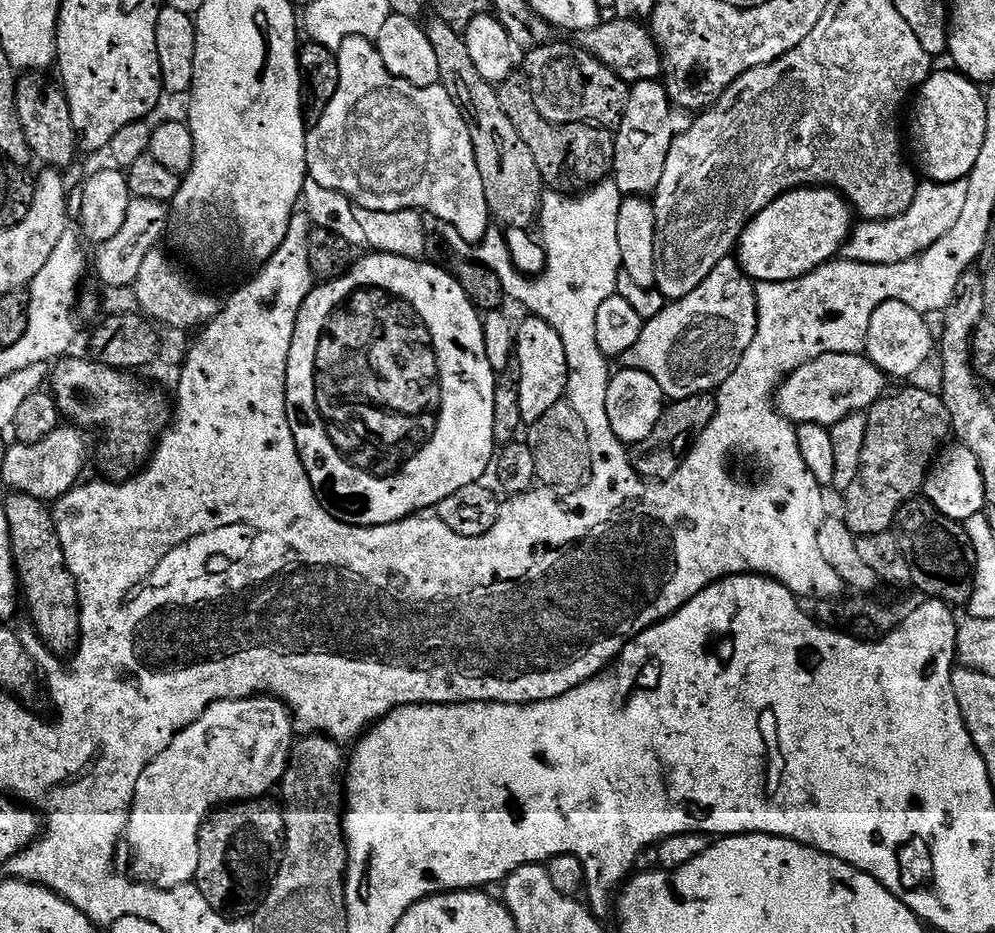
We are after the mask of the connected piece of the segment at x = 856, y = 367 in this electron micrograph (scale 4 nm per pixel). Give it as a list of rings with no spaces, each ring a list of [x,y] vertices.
[[[822,354],[785,376],[774,393],[774,407],[793,425],[834,425],[852,413],[863,413],[877,404],[890,388],[889,377],[867,355]]]

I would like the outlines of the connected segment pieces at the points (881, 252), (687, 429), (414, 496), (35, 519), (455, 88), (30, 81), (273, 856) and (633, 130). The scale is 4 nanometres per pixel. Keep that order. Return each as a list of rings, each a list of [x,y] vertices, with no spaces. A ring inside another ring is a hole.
[[[955,180],[949,184],[924,182],[916,189],[914,202],[893,220],[865,220],[857,223],[848,233],[842,249],[843,259],[857,260],[860,264],[893,264],[906,262],[920,252],[925,252],[954,222],[958,222],[966,203],[967,180]]]
[[[708,394],[669,403],[660,415],[658,426],[654,426],[654,430],[650,430],[650,434],[642,438],[642,442],[631,445],[630,459],[634,471],[649,482],[669,480],[680,469],[680,462],[690,445],[700,435],[701,430],[712,421],[715,413],[716,401]]]
[[[385,252],[367,254],[352,269],[341,271],[335,278],[317,283],[296,310],[296,325],[288,350],[284,375],[284,401],[290,434],[294,434],[296,453],[308,475],[310,486],[320,505],[343,524],[357,524],[359,528],[373,528],[393,524],[410,516],[435,509],[454,490],[485,479],[494,464],[498,445],[494,438],[494,386],[497,373],[493,372],[484,342],[484,322],[481,313],[466,298],[462,286],[436,264],[423,259],[411,260],[391,256]]]
[[[9,493],[2,505],[10,536],[13,569],[26,600],[28,616],[36,632],[56,652],[71,653],[80,638],[80,609],[74,606],[75,585],[65,566],[61,544],[57,540],[52,513],[47,505],[32,495]]]
[[[432,18],[426,24],[430,46],[434,46],[434,55],[438,57],[439,83],[450,94],[450,98],[460,107],[466,126],[470,130],[470,142],[474,146],[474,162],[478,162],[480,189],[488,203],[488,215],[501,224],[505,244],[512,259],[512,265],[532,278],[543,271],[543,245],[533,231],[540,211],[542,195],[542,177],[534,162],[534,154],[526,147],[526,142],[518,138],[518,130],[506,118],[502,105],[498,103],[498,94],[494,85],[486,82],[474,66],[470,54],[466,51],[463,35],[451,28],[446,22]]]
[[[24,74],[16,81],[16,109],[22,134],[30,146],[33,157],[52,170],[65,170],[78,153],[78,137],[70,122],[70,106],[59,87],[47,88],[35,80],[35,75]],[[24,76],[24,77],[23,77]]]
[[[272,798],[238,800],[217,807],[205,816],[196,836],[196,889],[214,909],[251,909],[266,891],[283,839],[284,814]]]
[[[659,79],[637,80],[629,87],[624,115],[614,132],[616,149],[610,169],[611,179],[625,197],[647,197],[655,193],[658,182],[662,182],[662,170],[666,170],[666,158],[674,139],[670,124],[672,112],[668,92]]]

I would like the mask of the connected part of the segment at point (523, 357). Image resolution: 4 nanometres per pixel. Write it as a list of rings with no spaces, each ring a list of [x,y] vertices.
[[[534,315],[523,318],[514,330],[514,364],[518,366],[516,389],[520,419],[525,425],[530,425],[565,397],[567,362],[562,340],[553,327]]]

